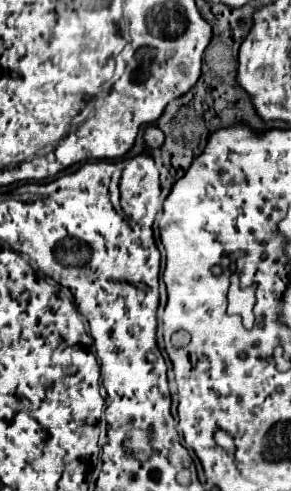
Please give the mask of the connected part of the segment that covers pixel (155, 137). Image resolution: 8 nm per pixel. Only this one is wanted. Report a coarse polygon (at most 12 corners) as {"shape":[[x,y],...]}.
{"shape":[[156,125],[144,131],[146,145],[162,145],[164,133]]}

